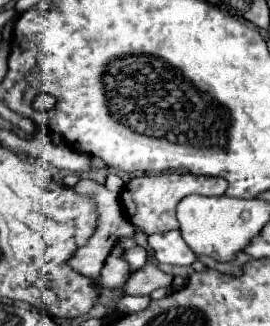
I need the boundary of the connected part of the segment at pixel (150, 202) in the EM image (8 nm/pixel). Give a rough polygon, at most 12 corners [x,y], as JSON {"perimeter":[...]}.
{"perimeter":[[142,175],[120,199],[146,235],[178,229],[176,205],[192,193],[224,195],[222,177]]}

